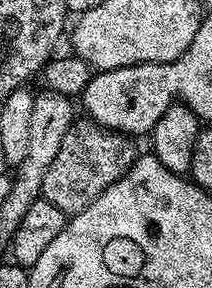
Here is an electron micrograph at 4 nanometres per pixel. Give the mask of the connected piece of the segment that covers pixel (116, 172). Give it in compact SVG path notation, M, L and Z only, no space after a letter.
M92 122L74 123L63 138L63 146L59 146L59 154L55 154L55 162L47 170L43 178L41 195L51 206L59 206L67 214L82 212L107 186L111 186L129 171L137 159L138 149L133 149L134 141L130 137L112 132L110 128L100 128Z

